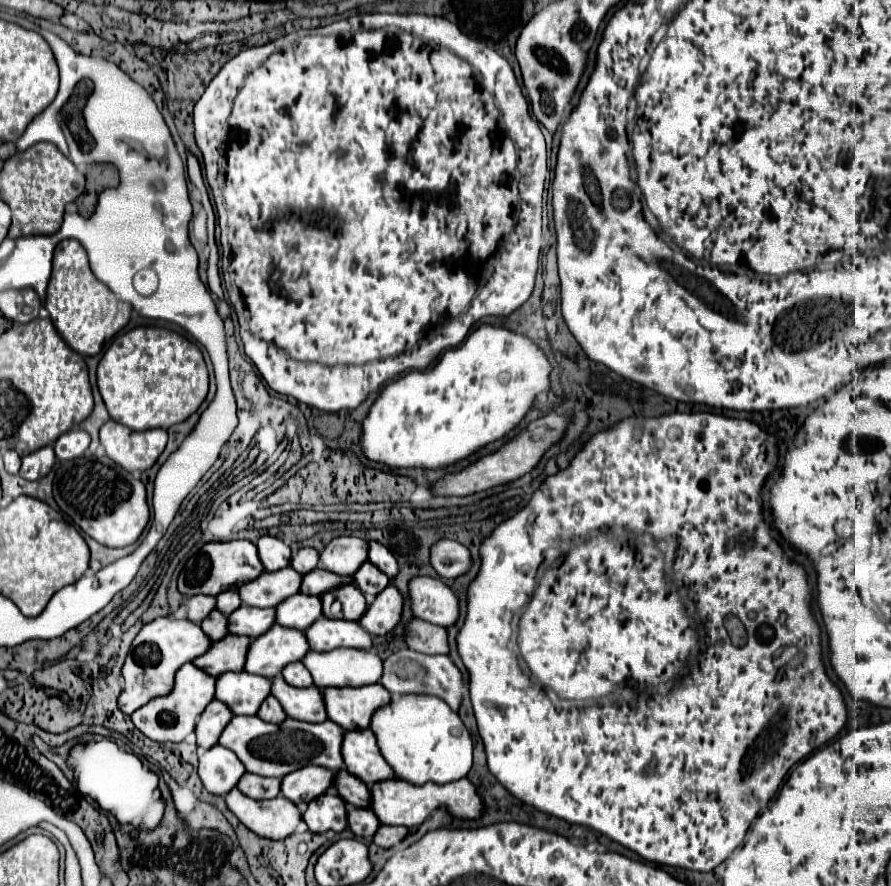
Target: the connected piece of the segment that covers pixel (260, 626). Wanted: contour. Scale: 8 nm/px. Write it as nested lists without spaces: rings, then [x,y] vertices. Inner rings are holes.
[[[240,606],[228,616],[228,630],[232,634],[242,634],[248,638],[258,638],[260,634],[268,632],[276,622],[276,608],[252,608]]]

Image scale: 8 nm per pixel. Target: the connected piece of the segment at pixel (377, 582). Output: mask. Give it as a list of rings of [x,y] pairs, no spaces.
[[[366,562],[366,566],[360,566],[360,570],[354,574],[354,582],[364,592],[364,596],[368,598],[368,604],[370,604],[388,586],[390,578],[384,572],[376,570],[376,566]]]

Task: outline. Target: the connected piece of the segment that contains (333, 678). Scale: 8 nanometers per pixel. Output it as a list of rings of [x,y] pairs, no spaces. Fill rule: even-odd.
[[[310,650],[302,662],[308,666],[318,688],[358,688],[366,684],[378,684],[382,678],[382,660],[372,650]]]

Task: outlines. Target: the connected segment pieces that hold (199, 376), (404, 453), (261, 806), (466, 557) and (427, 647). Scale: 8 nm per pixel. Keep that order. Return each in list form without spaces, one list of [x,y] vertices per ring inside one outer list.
[[[140,326],[130,332],[118,334],[110,348],[104,352],[98,364],[98,390],[104,398],[104,404],[110,412],[110,418],[118,424],[124,424],[132,430],[152,430],[164,428],[168,430],[172,424],[184,422],[192,416],[208,394],[208,368],[202,358],[202,352],[196,344],[186,340],[184,336],[156,326]]]
[[[480,324],[462,344],[456,346],[456,350],[446,350],[432,368],[410,370],[380,390],[362,422],[362,454],[372,462],[386,464],[388,468],[422,470],[440,470],[466,460],[486,444],[504,438],[522,422],[522,418],[532,410],[538,392],[548,392],[552,388],[550,372],[552,364],[534,340],[504,326]]]
[[[234,788],[226,794],[226,804],[246,828],[270,840],[288,838],[302,822],[300,808],[282,794],[272,800],[252,800]]]
[[[454,540],[436,542],[432,546],[432,566],[442,578],[458,578],[472,568],[472,556],[466,546]]]
[[[414,618],[406,628],[408,648],[422,654],[448,654],[448,632],[442,626]]]

